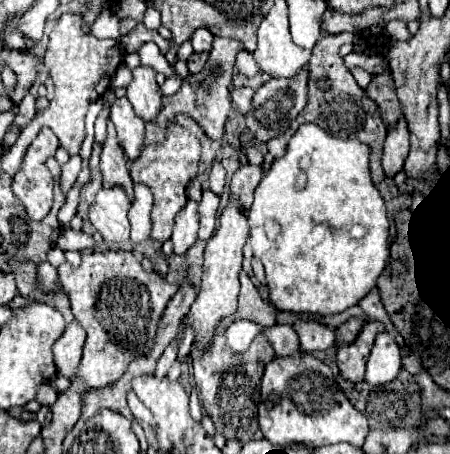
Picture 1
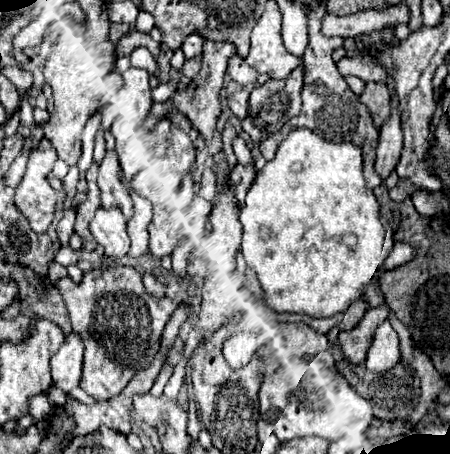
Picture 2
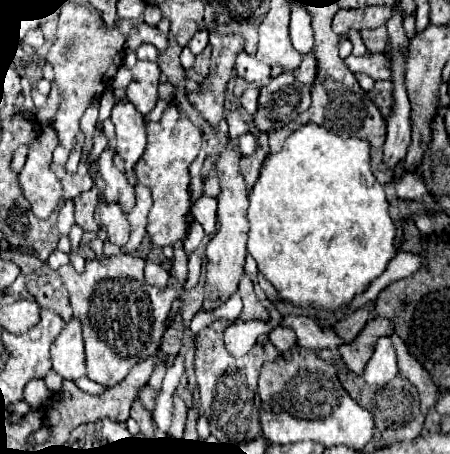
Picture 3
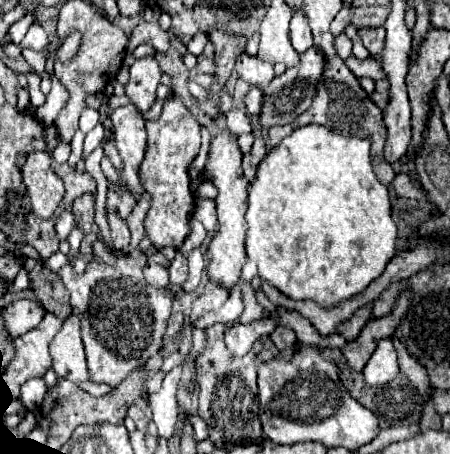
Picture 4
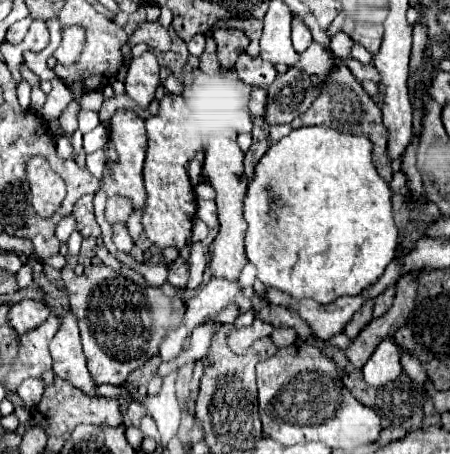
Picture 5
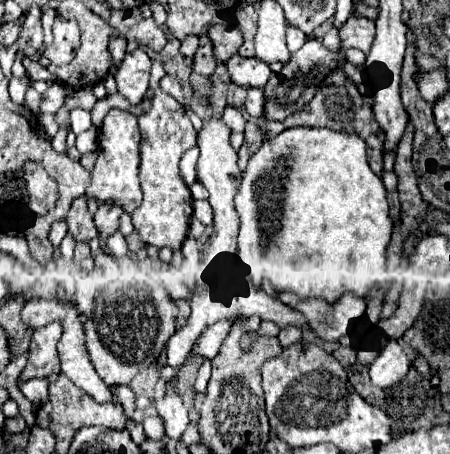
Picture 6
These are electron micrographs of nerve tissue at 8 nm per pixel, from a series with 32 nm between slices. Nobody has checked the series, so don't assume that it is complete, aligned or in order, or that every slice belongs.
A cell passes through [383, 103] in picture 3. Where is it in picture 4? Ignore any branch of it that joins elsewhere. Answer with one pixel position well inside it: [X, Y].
[380, 97]

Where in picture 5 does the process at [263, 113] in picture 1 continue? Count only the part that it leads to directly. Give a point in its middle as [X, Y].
[288, 96]

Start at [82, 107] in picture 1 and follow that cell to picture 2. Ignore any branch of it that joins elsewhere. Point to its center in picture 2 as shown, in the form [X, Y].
[84, 77]

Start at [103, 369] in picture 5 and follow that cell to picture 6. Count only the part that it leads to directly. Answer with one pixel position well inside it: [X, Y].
[128, 321]

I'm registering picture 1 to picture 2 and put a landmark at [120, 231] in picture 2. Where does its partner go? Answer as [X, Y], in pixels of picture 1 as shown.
[121, 218]

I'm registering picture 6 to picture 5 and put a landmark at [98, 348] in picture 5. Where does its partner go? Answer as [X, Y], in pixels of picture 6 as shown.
[105, 349]

